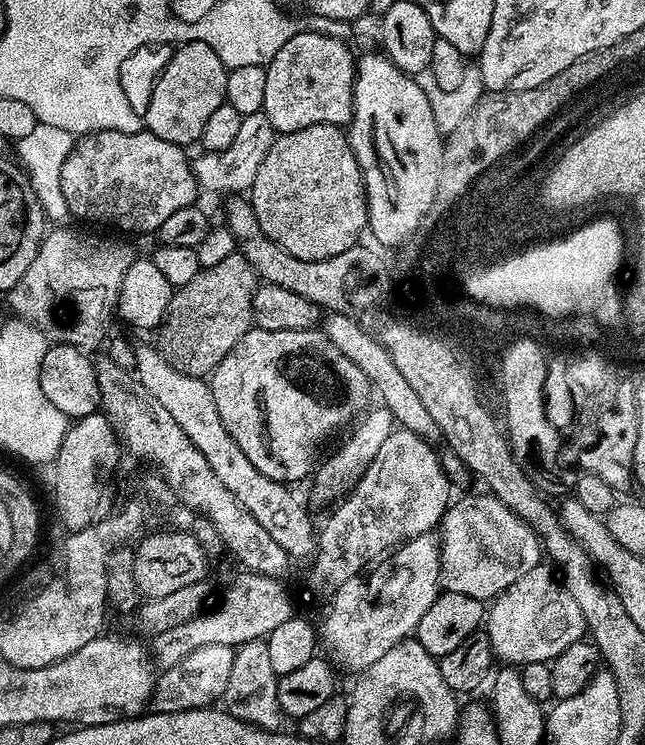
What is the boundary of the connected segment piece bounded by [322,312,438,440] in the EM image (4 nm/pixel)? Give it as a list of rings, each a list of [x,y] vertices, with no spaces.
[[[337,312],[327,313],[322,322],[322,331],[330,338],[334,346],[342,351],[342,354],[346,354],[371,379],[373,389],[382,398],[381,403],[391,411],[392,416],[401,427],[410,429],[410,431],[418,433],[419,436],[428,440],[437,437],[434,418],[428,413],[426,406],[423,405],[410,382],[399,373],[392,355],[372,335],[366,334],[356,320]]]

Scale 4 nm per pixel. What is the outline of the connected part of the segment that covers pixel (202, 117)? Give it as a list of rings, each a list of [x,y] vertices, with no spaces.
[[[204,40],[181,43],[154,82],[149,108],[142,115],[145,129],[158,134],[158,138],[166,138],[166,142],[181,146],[195,145],[210,114],[214,114],[214,110],[226,102],[227,77],[228,69],[224,67],[222,58],[218,58],[218,54],[214,54],[214,50],[210,50]]]

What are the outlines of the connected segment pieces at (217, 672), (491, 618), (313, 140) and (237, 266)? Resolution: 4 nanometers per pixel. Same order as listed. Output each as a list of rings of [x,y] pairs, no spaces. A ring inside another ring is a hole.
[[[201,646],[194,654],[186,654],[178,666],[163,669],[156,678],[156,691],[152,693],[151,711],[185,712],[195,708],[207,708],[223,701],[226,686],[237,649],[230,646]]]
[[[542,562],[534,566],[518,582],[491,601],[486,612],[486,631],[493,653],[504,659],[508,666],[523,666],[530,662],[543,664],[554,661],[566,646],[585,639],[586,623],[582,606],[565,590],[561,577],[554,573],[553,565]]]
[[[338,124],[306,126],[302,130],[277,135],[270,146],[270,154],[262,158],[258,174],[250,189],[252,209],[269,236],[282,250],[294,254],[294,258],[321,260],[334,258],[342,250],[350,250],[365,235],[368,226],[368,195],[364,193],[364,175],[354,158],[354,150],[348,141],[347,131]]]
[[[238,250],[218,266],[201,268],[186,286],[175,289],[168,313],[160,323],[160,353],[182,374],[207,377],[254,327],[254,301],[258,277],[254,266]]]

